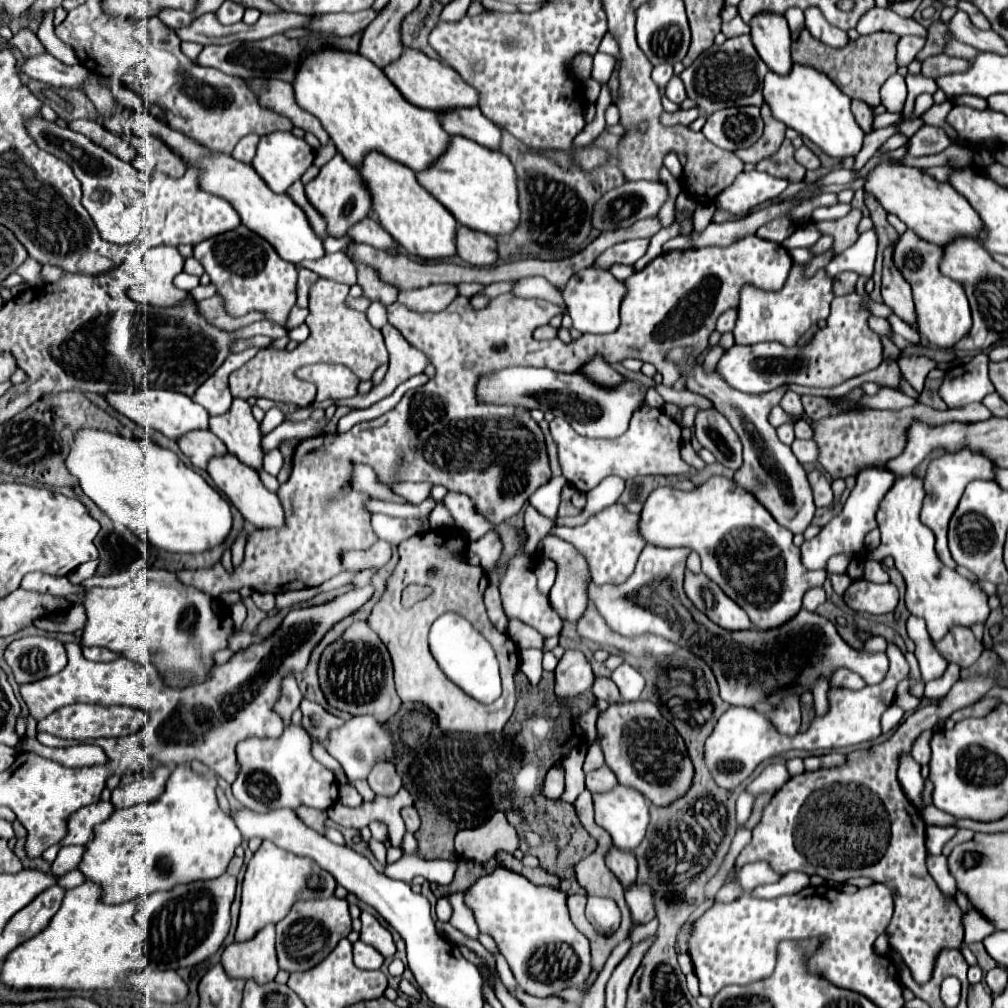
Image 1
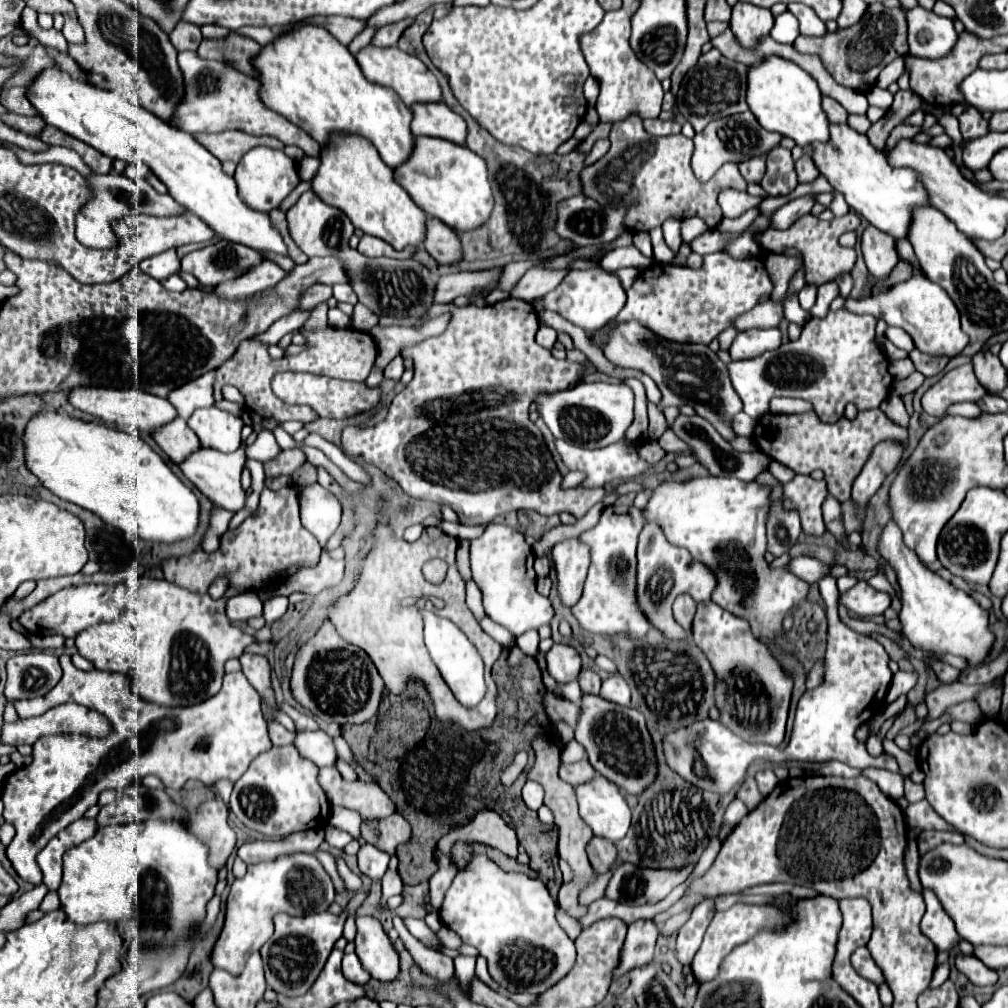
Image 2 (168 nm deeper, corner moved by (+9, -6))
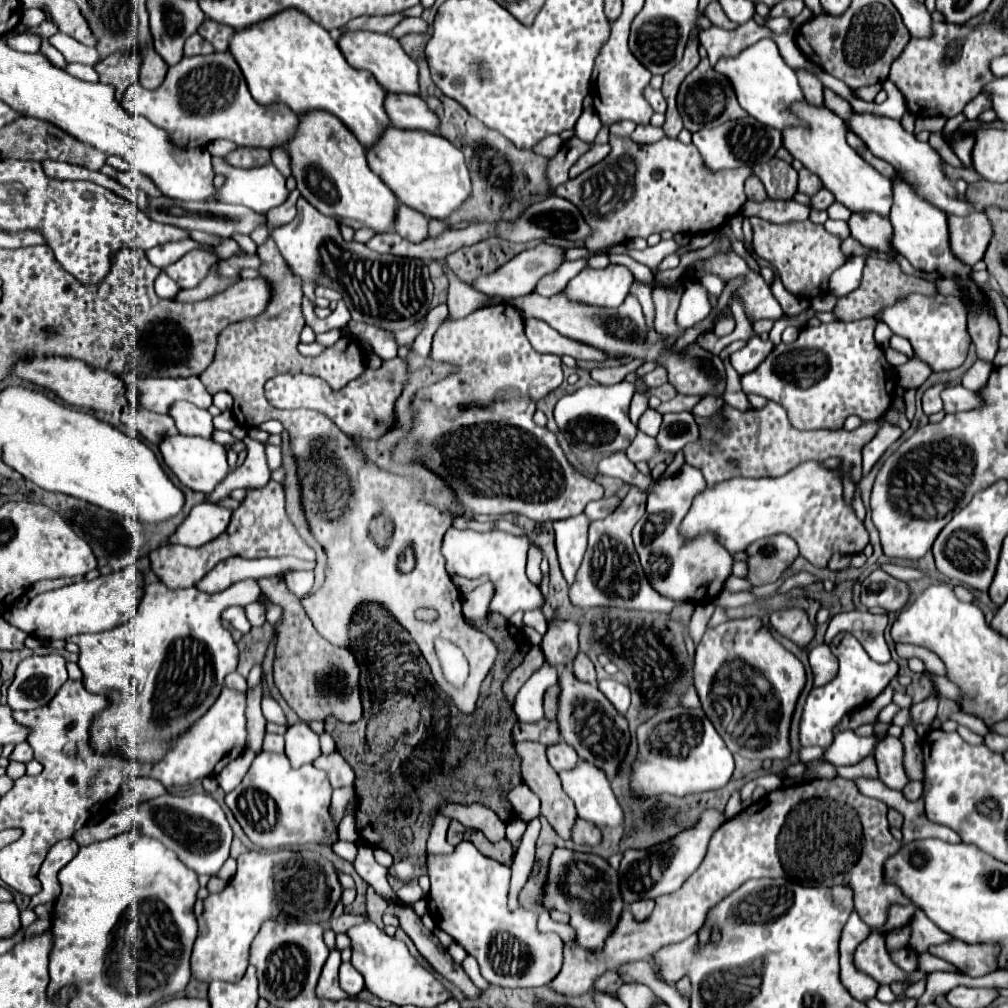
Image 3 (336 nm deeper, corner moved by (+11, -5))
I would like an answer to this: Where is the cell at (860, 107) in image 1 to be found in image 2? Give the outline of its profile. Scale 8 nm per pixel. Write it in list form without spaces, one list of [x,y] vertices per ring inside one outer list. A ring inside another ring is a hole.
[[[822,95],[822,109],[828,115],[830,123],[846,123],[846,117],[848,117],[846,109],[838,101],[832,101],[832,97]]]

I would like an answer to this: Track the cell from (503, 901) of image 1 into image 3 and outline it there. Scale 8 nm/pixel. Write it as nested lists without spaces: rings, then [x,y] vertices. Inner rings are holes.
[[[460,842],[456,850],[448,856],[428,856],[428,876],[432,882],[428,894],[428,912],[434,922],[450,934],[470,956],[474,956],[480,964],[482,976],[496,986],[508,988],[524,988],[524,986],[546,986],[554,980],[564,962],[564,942],[554,932],[538,930],[538,908],[532,902],[518,904],[516,910],[508,908],[508,890],[510,890],[510,866],[498,864],[488,856],[480,854],[480,850],[472,842]]]

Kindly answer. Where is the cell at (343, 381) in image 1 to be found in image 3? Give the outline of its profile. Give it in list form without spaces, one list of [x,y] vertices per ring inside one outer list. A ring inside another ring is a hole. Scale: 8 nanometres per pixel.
[[[394,358],[382,364],[378,370],[366,368],[366,372],[348,382],[344,388],[334,390],[322,378],[308,374],[280,374],[266,382],[266,398],[276,408],[310,408],[326,414],[344,434],[360,434],[364,438],[380,438],[392,424],[394,400],[400,396],[406,384],[406,360]]]

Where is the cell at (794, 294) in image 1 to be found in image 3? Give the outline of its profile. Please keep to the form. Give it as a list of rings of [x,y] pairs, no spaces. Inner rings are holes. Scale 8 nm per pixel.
[[[752,336],[744,348],[730,354],[730,364],[736,368],[738,374],[746,374],[746,370],[754,370],[774,348],[770,340],[762,340],[760,336]]]

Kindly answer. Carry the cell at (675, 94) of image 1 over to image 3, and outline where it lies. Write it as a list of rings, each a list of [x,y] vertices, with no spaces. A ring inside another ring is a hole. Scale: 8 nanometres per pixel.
[[[648,86],[646,92],[644,92],[644,96],[646,96],[646,100],[650,100],[654,112],[666,112],[666,100],[664,100],[664,96],[662,96],[660,90],[652,90]]]

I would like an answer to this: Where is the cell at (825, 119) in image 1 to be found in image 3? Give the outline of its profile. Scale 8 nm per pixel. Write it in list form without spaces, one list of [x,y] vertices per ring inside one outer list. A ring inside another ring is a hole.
[[[760,40],[758,44],[752,44],[750,48],[742,50],[736,58],[720,60],[714,68],[718,72],[726,72],[730,76],[730,82],[734,84],[740,106],[750,116],[754,116],[758,122],[762,122],[770,128],[776,128],[776,130],[784,130],[784,128],[792,128],[792,126],[808,128],[808,124],[792,112],[794,102],[804,102],[804,92],[798,84],[798,76],[784,62],[774,40]]]

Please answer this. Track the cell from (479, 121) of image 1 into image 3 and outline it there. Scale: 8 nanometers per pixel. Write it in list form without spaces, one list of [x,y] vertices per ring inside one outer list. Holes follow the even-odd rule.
[[[388,94],[386,98],[386,110],[390,112],[390,122],[396,128],[402,130],[426,130],[426,132],[438,132],[440,130],[440,118],[438,114],[420,98],[412,94]]]

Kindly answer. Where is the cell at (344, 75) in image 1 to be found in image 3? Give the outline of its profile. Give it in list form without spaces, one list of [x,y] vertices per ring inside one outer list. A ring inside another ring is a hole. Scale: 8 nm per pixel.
[[[282,12],[276,20],[266,20],[266,24],[250,28],[250,32],[238,32],[230,44],[230,52],[242,68],[252,98],[262,106],[280,102],[296,116],[304,116],[312,110],[330,112],[350,128],[364,148],[372,148],[390,126],[384,108],[388,92],[370,72],[352,68],[330,32],[318,28],[318,24],[302,16],[302,12]]]

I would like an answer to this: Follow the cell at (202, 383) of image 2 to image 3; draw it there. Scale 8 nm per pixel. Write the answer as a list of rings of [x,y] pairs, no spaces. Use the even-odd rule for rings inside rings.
[[[130,372],[124,376],[124,382],[128,388],[130,400],[158,414],[168,414],[170,406],[178,400],[192,402],[198,408],[212,406],[212,396],[208,394],[208,390],[204,388],[198,376],[142,380],[136,376],[136,372]]]

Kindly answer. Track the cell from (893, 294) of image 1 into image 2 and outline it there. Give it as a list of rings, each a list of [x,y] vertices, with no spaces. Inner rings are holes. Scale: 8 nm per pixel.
[[[866,227],[862,233],[862,255],[868,271],[878,279],[886,279],[894,265],[900,261],[896,253],[896,239],[878,231],[876,227]]]

